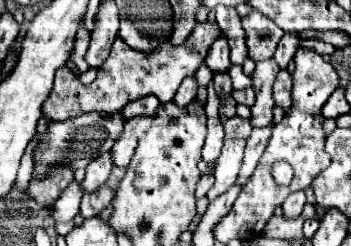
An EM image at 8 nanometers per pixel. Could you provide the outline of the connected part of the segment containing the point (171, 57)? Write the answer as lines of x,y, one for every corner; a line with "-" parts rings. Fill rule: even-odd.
196,23
188,39
174,47
170,43
160,43
152,53
140,53
130,49
120,37
114,41
108,59
100,65
98,77
90,85
82,85
78,79
70,77
68,81
60,81
60,91
52,91
50,97
42,105
42,115
50,121
64,121
68,117
78,117
82,113
104,113
114,115
126,107
126,103
136,101
144,95
154,95
158,101
166,103
172,101
176,89
180,87
182,79
196,73
198,65
210,51
210,45
220,35
220,27
216,23
-
64,87
64,89
62,89

